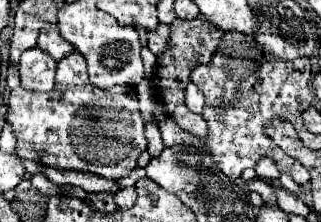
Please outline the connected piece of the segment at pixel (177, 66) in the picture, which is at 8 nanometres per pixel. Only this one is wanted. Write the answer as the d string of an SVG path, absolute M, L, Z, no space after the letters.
M175 18L171 22L171 38L169 38L169 46L167 50L157 58L157 72L153 78L153 86L159 88L159 98L165 104L165 112L185 130L189 130L195 136L205 136L207 134L207 124L203 120L203 116L193 114L187 106L185 106L185 88L189 84L189 76L191 70L199 64L209 64L219 42L223 38L223 32L217 30L217 26L213 26L211 22L207 22L205 18L195 18L195 20L181 20Z

